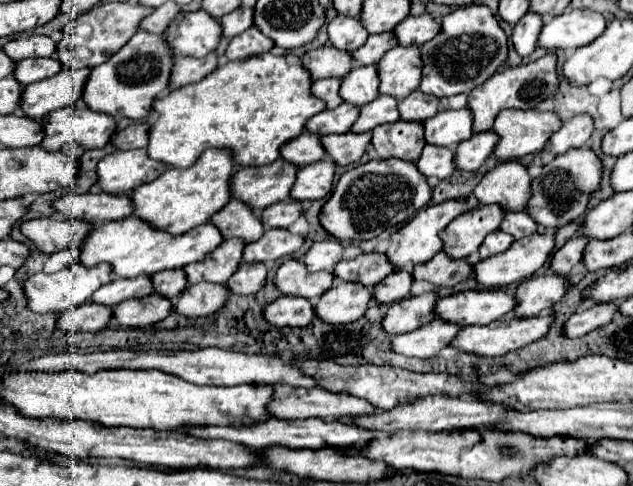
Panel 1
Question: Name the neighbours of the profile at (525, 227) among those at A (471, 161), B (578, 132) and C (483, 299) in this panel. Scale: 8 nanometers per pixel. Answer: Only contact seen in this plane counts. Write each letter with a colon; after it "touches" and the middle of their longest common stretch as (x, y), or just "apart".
A: apart
B: apart
C: apart

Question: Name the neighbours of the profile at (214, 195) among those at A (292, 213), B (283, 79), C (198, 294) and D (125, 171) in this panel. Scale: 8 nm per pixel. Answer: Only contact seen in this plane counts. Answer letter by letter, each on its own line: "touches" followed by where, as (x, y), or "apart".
A: apart
B: touches (202, 153)
C: apart
D: touches (148, 182)

